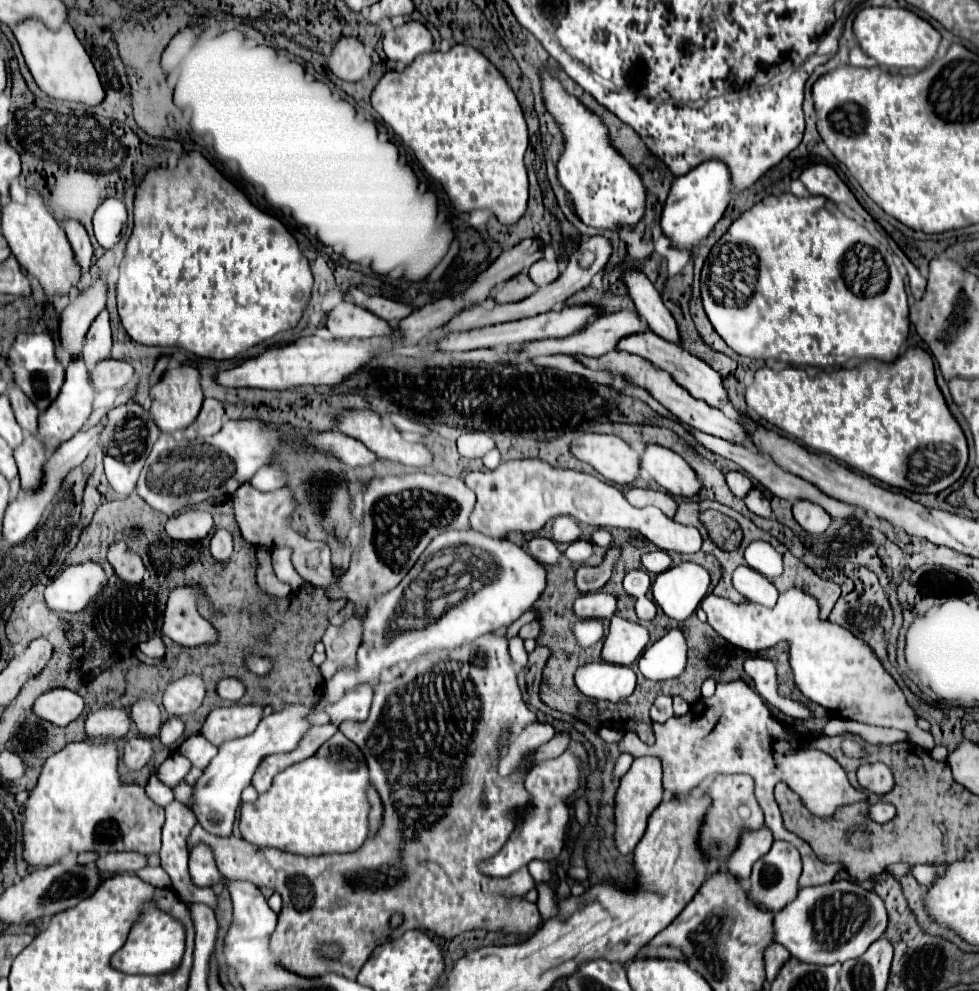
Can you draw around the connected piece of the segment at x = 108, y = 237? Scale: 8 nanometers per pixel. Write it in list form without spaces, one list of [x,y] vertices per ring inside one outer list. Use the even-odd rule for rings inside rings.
[[[107,198],[93,216],[95,238],[105,250],[117,244],[127,228],[127,210],[119,198]]]

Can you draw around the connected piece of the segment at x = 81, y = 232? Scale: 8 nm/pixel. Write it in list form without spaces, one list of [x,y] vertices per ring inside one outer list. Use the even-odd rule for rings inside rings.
[[[65,218],[63,224],[65,224],[67,238],[69,238],[71,246],[73,246],[73,252],[77,256],[77,260],[79,260],[79,266],[83,268],[83,272],[87,272],[91,256],[93,256],[93,248],[91,248],[91,242],[89,242],[89,236],[87,236],[83,224],[73,220],[73,218]]]

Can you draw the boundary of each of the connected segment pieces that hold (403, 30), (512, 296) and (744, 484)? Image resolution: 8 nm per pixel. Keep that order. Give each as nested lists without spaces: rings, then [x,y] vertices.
[[[411,20],[395,26],[383,38],[383,50],[389,60],[411,64],[415,56],[433,50],[433,36],[425,24]]]
[[[517,274],[497,288],[495,302],[499,302],[499,304],[501,302],[519,302],[519,300],[531,296],[533,292],[537,292],[537,286],[533,284],[533,280],[527,274]]]
[[[727,472],[725,478],[727,478],[727,484],[729,484],[731,492],[739,498],[743,498],[745,492],[751,488],[751,480],[743,472]]]

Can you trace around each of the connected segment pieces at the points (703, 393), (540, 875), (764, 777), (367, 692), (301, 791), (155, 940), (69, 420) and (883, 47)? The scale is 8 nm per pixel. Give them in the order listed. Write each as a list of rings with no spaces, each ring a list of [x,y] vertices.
[[[649,330],[649,332],[643,332],[643,334],[633,334],[633,336],[623,338],[617,348],[627,350],[627,352],[633,352],[633,354],[649,360],[653,366],[669,372],[669,374],[673,376],[673,380],[677,380],[683,388],[689,390],[691,396],[697,396],[697,398],[705,400],[707,404],[713,404],[713,406],[719,408],[719,410],[723,410],[723,406],[729,402],[727,392],[725,392],[723,384],[721,384],[721,376],[719,376],[711,366],[707,366],[703,360],[691,356],[691,354],[689,354],[687,350],[683,350],[681,346],[663,340],[661,336],[657,336],[657,334],[651,332],[651,330]]]
[[[533,860],[531,864],[529,864],[529,872],[531,872],[531,876],[535,882],[541,882],[542,879],[545,882],[549,881],[549,878],[552,877],[554,870],[549,862],[541,862],[541,860]]]
[[[719,682],[715,694],[691,704],[685,716],[671,716],[667,722],[651,722],[651,726],[655,734],[653,746],[641,742],[635,732],[627,732],[619,742],[619,750],[631,752],[635,758],[651,754],[659,756],[663,762],[663,786],[667,794],[685,794],[691,788],[697,788],[711,774],[749,774],[755,780],[755,796],[763,808],[765,826],[773,832],[773,838],[795,844],[803,858],[803,874],[799,884],[817,886],[831,882],[843,869],[841,863],[825,864],[817,860],[805,840],[783,828],[781,814],[773,798],[773,788],[777,782],[793,786],[807,810],[817,816],[833,816],[837,808],[859,802],[861,792],[849,784],[847,774],[837,760],[817,748],[807,748],[809,736],[787,730],[747,682]]]
[[[359,684],[357,688],[345,692],[339,702],[325,706],[325,712],[329,714],[329,722],[337,728],[347,720],[365,722],[369,716],[371,700],[373,700],[373,688],[369,684]]]
[[[341,732],[333,734],[311,758],[289,766],[273,778],[273,784],[253,802],[241,802],[239,832],[243,840],[257,846],[269,846],[301,856],[319,856],[335,852],[353,852],[367,840],[367,812],[365,788],[369,786],[369,770],[361,750]]]
[[[147,906],[141,920],[131,928],[125,946],[111,958],[111,966],[125,974],[161,974],[177,968],[183,950],[185,950],[185,930],[181,922],[177,922],[175,918],[171,918],[161,910]]]
[[[81,358],[71,360],[67,364],[65,372],[67,372],[67,376],[65,376],[65,384],[61,388],[61,394],[53,400],[53,404],[43,414],[39,414],[39,420],[37,420],[39,436],[47,450],[57,450],[63,442],[67,442],[81,430],[81,426],[87,422],[87,418],[91,414],[91,406],[93,406],[93,398],[95,398],[93,386],[89,384],[89,370]]]
[[[863,8],[853,22],[853,32],[863,52],[875,58],[883,68],[895,66],[923,70],[937,54],[941,42],[941,34],[927,20],[905,8]]]

